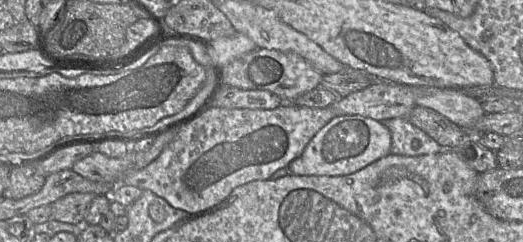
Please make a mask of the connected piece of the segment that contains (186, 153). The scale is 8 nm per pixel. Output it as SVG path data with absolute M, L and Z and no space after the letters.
M284 103L271 110L214 106L189 124L177 129L173 140L154 161L143 169L134 170L136 152L129 149L124 156L119 158L110 158L95 150L87 157L77 161L71 170L84 178L99 183L127 184L141 190L151 190L174 208L184 210L188 214L196 214L221 203L235 188L255 180L268 180L278 169L288 167L295 158L303 153L314 135L335 116L337 113L333 106L311 108Z

